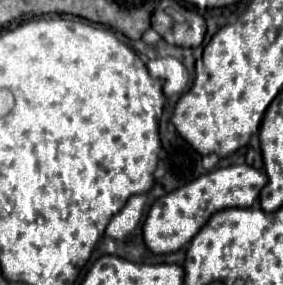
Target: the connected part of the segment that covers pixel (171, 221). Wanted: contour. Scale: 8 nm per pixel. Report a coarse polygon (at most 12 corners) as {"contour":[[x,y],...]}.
{"contour":[[215,168],[155,200],[151,252],[177,252],[223,208],[249,208],[267,176]]}

